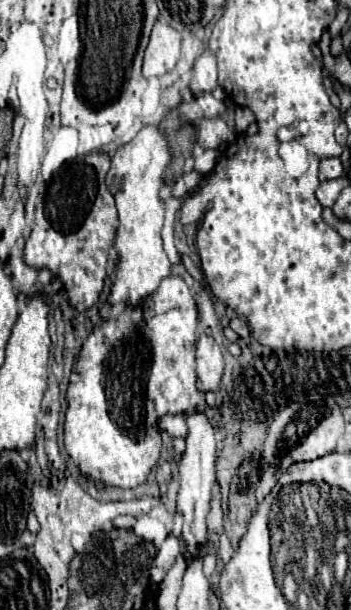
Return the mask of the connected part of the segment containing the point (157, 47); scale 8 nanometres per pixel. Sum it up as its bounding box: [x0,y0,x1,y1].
[143,22,181,78]

